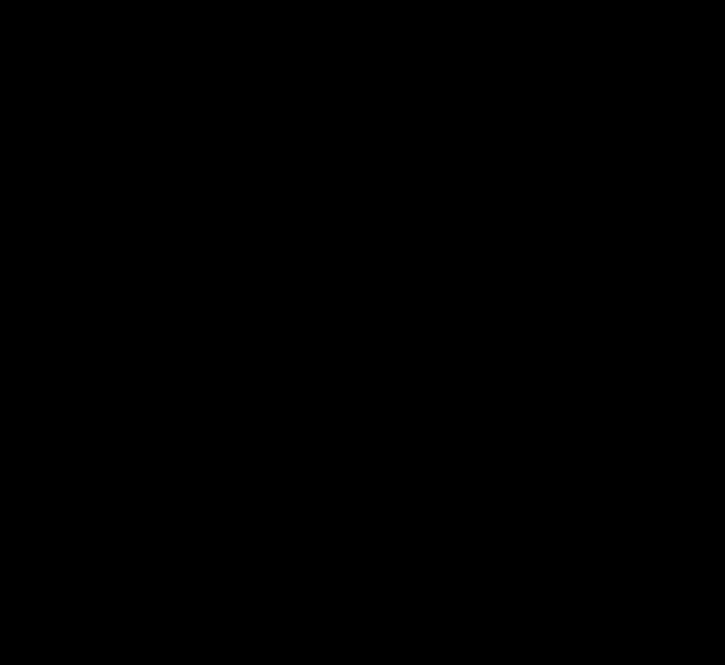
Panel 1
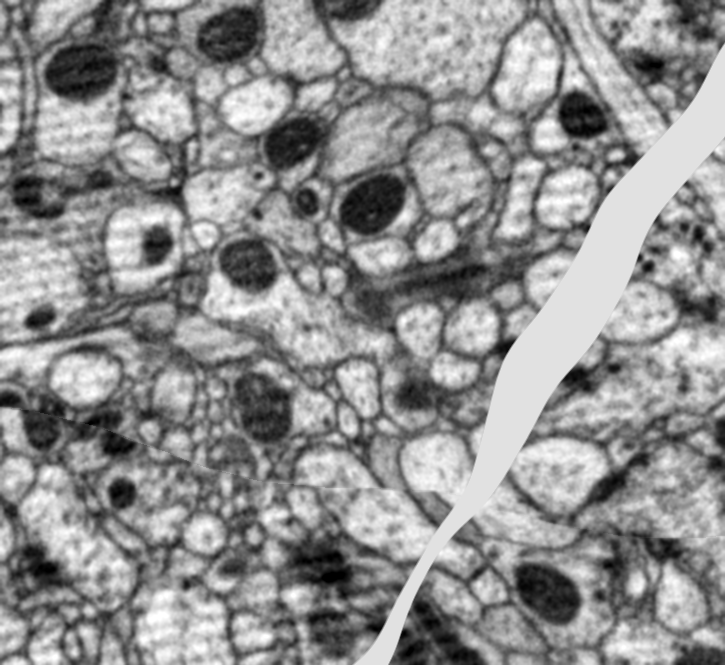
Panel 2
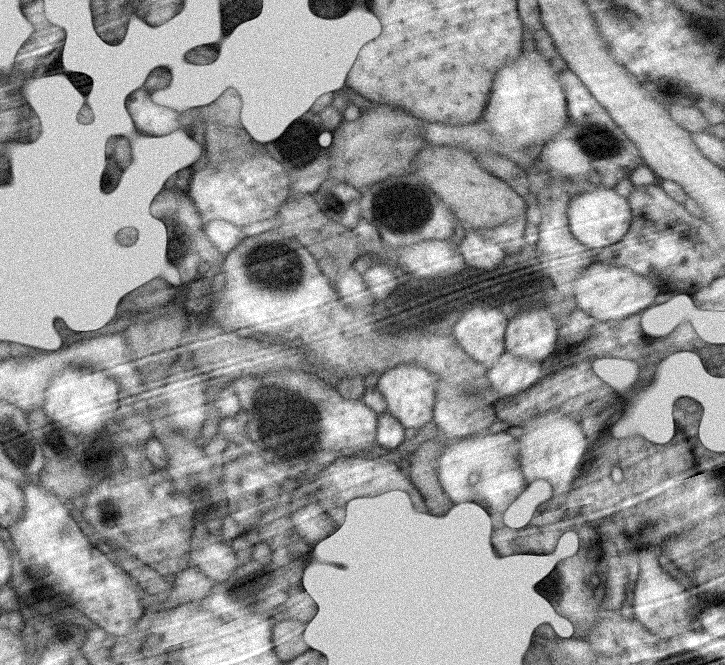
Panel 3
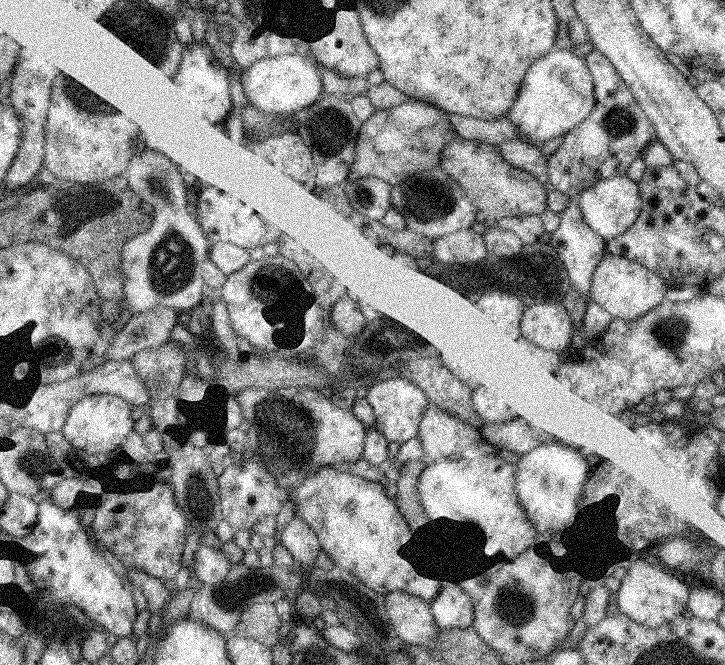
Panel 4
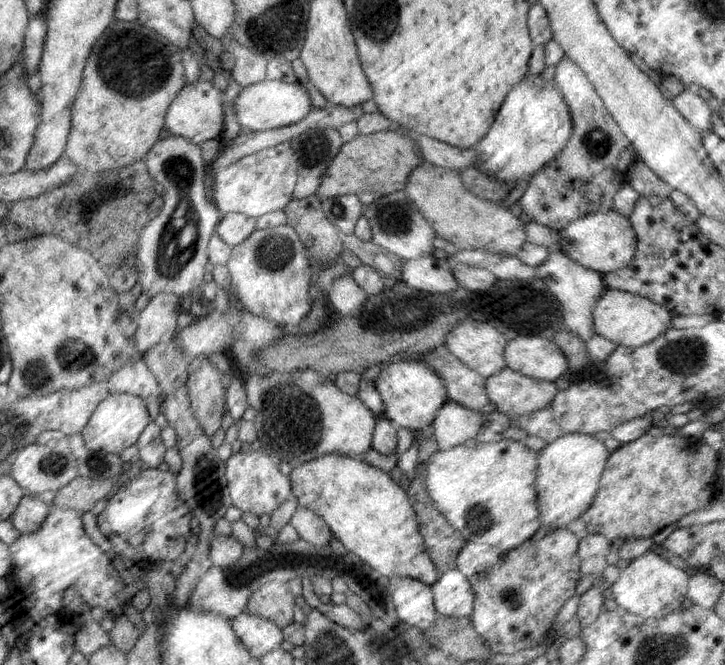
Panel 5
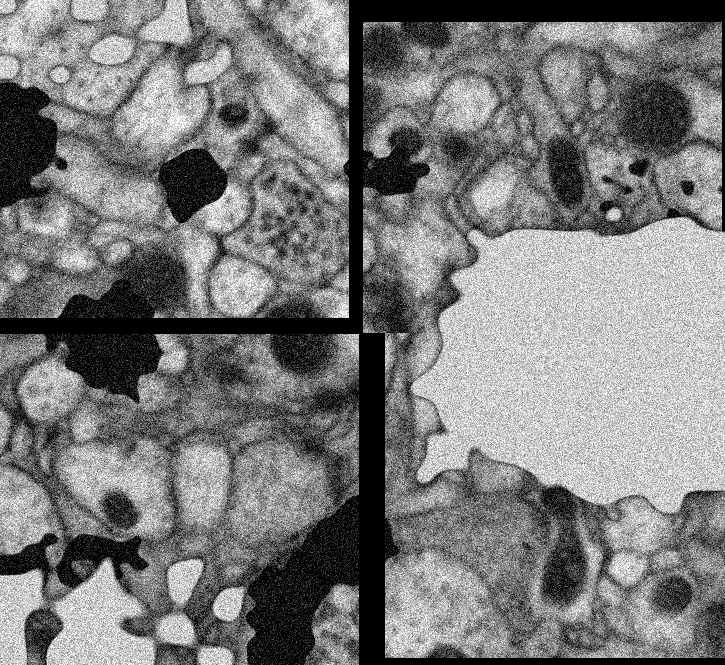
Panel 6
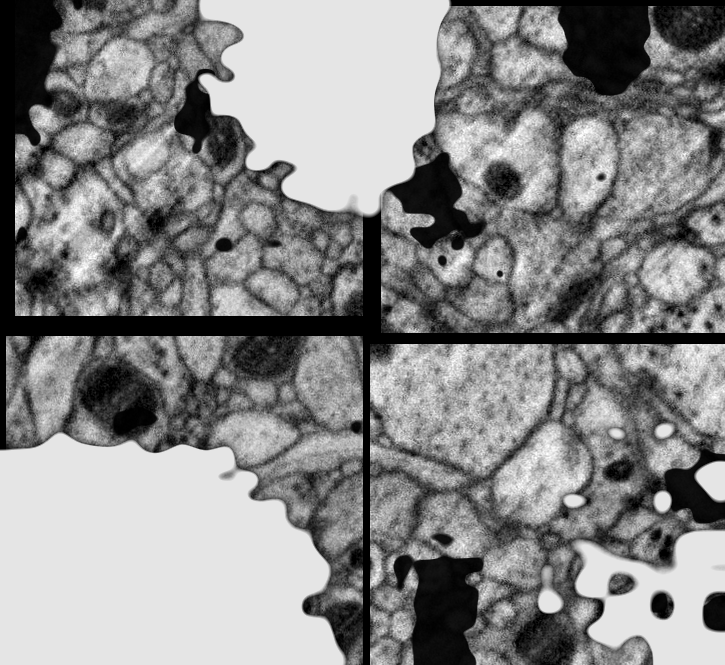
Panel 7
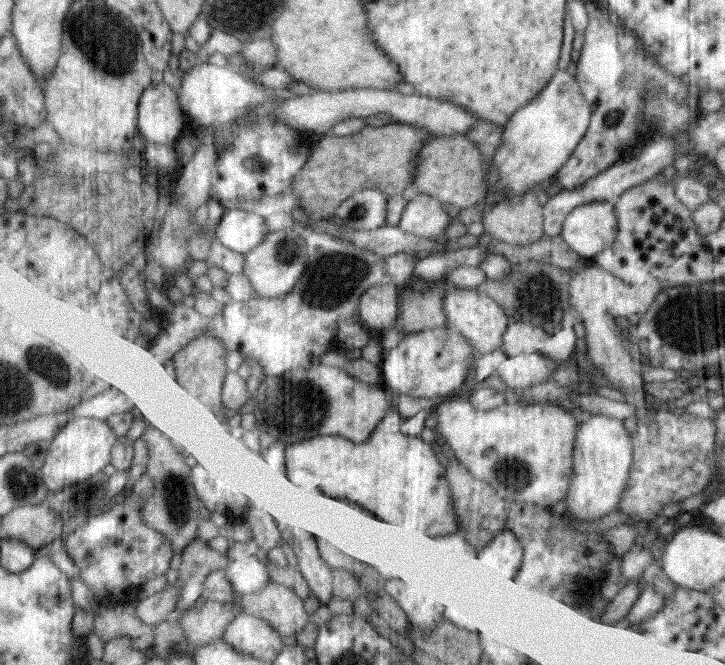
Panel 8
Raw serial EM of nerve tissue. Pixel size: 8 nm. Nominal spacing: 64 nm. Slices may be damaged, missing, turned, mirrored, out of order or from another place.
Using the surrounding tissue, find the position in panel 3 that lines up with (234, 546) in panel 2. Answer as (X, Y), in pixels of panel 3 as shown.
(241, 567)

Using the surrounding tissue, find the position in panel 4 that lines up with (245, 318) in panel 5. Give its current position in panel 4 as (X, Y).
(246, 340)

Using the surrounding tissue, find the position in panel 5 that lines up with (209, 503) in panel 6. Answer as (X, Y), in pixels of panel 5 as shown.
(575, 502)

